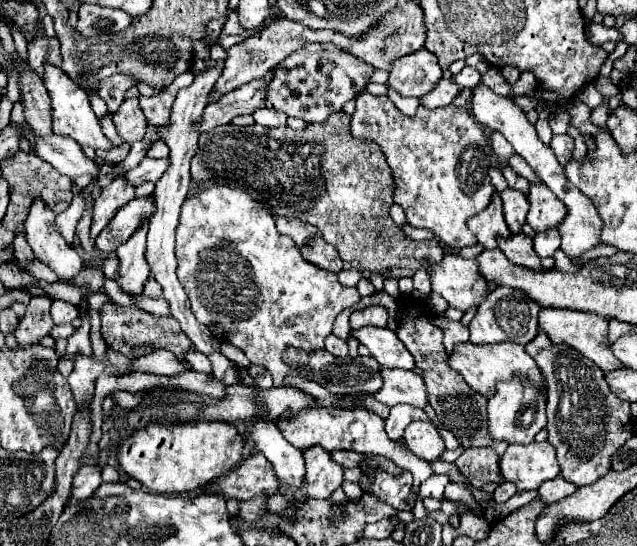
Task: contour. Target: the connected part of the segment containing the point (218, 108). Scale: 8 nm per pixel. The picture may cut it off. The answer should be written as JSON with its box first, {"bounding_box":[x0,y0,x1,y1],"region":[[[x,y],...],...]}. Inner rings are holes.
{"bounding_box":[201,68,275,132],"region":[[[271,68],[263,78],[247,82],[241,88],[233,90],[231,94],[221,96],[219,102],[209,104],[201,118],[201,132],[209,132],[221,124],[229,124],[239,114],[253,114],[255,110],[263,108],[267,86],[273,74],[275,74],[275,68]]]}

